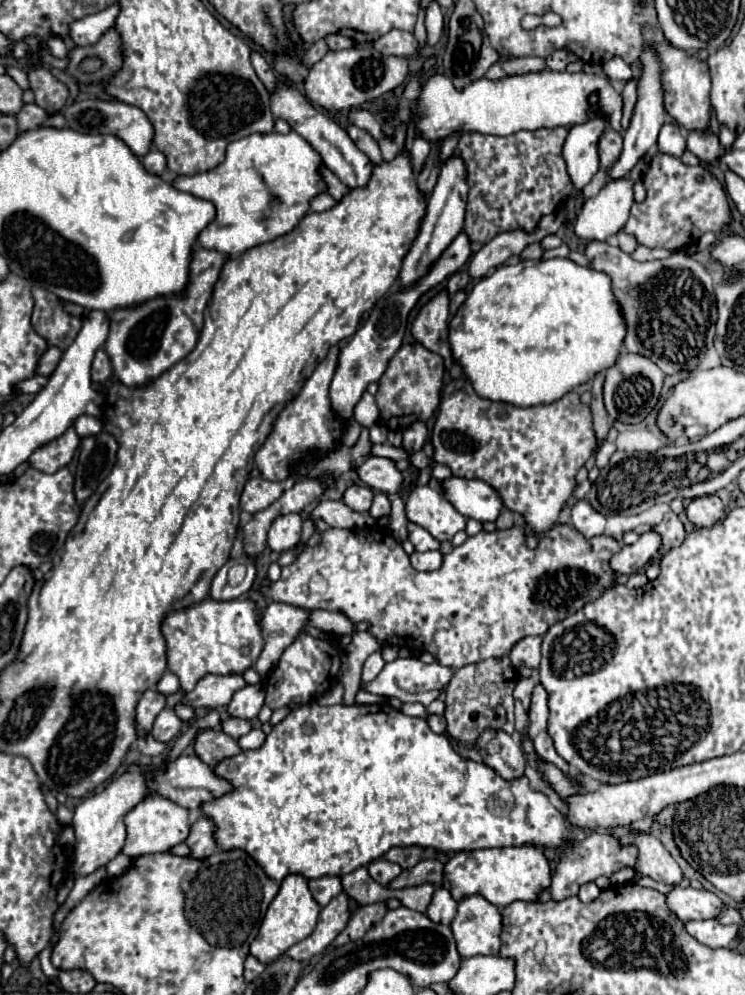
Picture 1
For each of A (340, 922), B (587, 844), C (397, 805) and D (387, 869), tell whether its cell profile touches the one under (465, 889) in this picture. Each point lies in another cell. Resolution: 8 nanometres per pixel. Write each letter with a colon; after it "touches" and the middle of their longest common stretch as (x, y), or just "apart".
A: apart
B: touches (550, 880)
C: touches (494, 846)
D: apart

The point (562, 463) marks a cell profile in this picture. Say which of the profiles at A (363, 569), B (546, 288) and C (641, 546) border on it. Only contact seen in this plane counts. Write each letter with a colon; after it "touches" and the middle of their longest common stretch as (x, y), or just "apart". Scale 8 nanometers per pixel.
A: touches (546, 530)
B: touches (518, 406)
C: apart

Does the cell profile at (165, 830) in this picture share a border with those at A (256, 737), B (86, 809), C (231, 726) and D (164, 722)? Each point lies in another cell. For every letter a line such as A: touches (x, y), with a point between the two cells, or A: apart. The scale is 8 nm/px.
A: apart
B: touches (124, 818)
C: apart
D: apart

